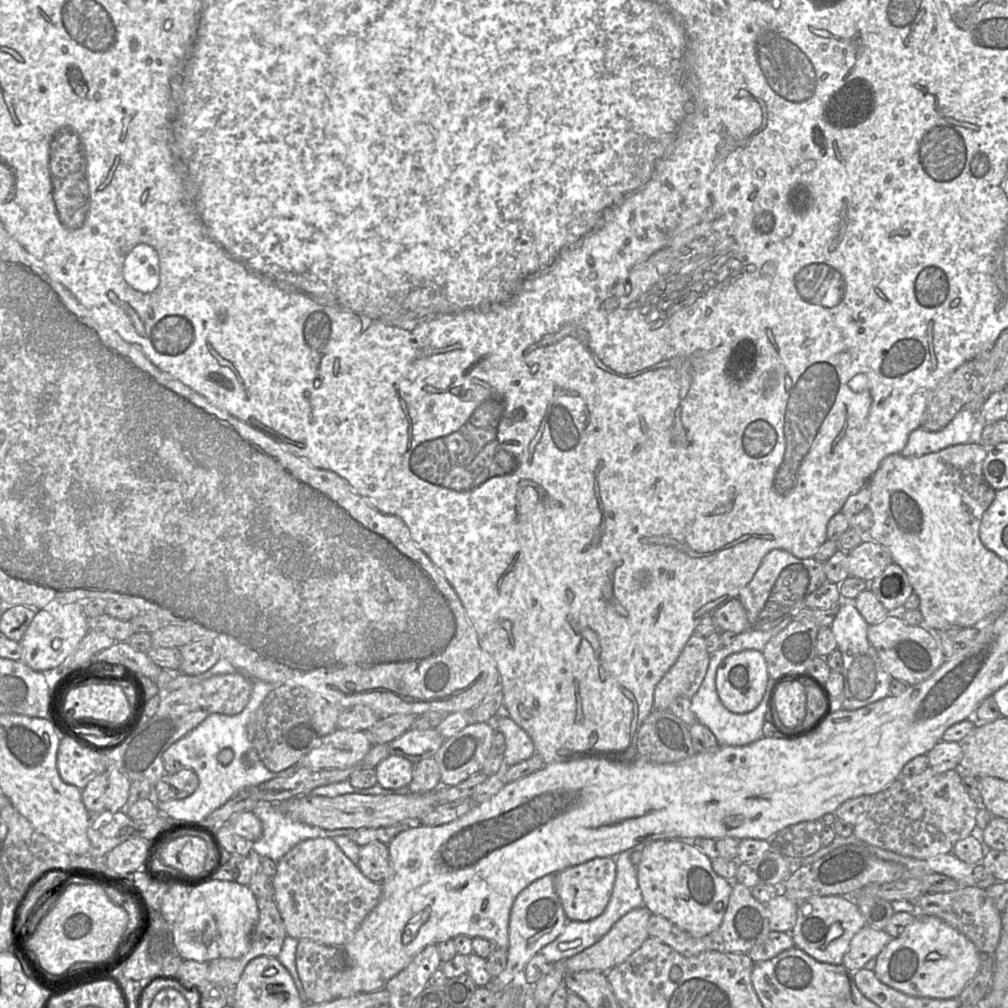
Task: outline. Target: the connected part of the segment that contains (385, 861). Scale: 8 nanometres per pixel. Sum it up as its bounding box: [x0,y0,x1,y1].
[358,841,392,883]

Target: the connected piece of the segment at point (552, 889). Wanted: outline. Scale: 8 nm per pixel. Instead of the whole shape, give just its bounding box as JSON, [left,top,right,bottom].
[485,874,568,992]

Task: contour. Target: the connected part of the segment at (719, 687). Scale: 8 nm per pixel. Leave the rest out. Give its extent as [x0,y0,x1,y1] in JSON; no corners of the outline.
[716,650,769,713]

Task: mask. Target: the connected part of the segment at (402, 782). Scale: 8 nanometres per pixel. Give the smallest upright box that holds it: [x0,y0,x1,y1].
[376,755,414,789]

